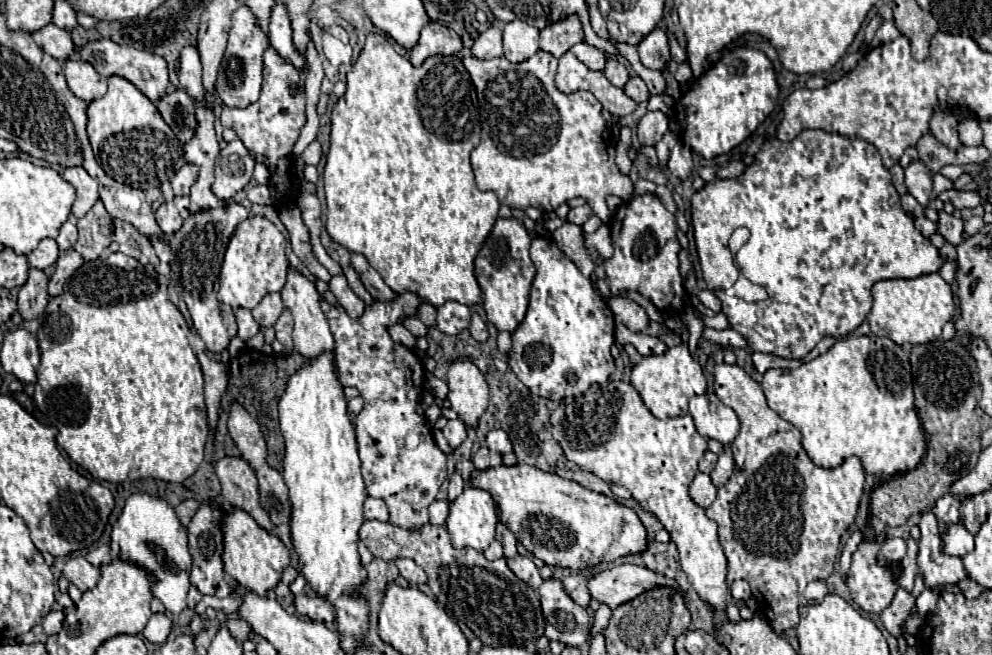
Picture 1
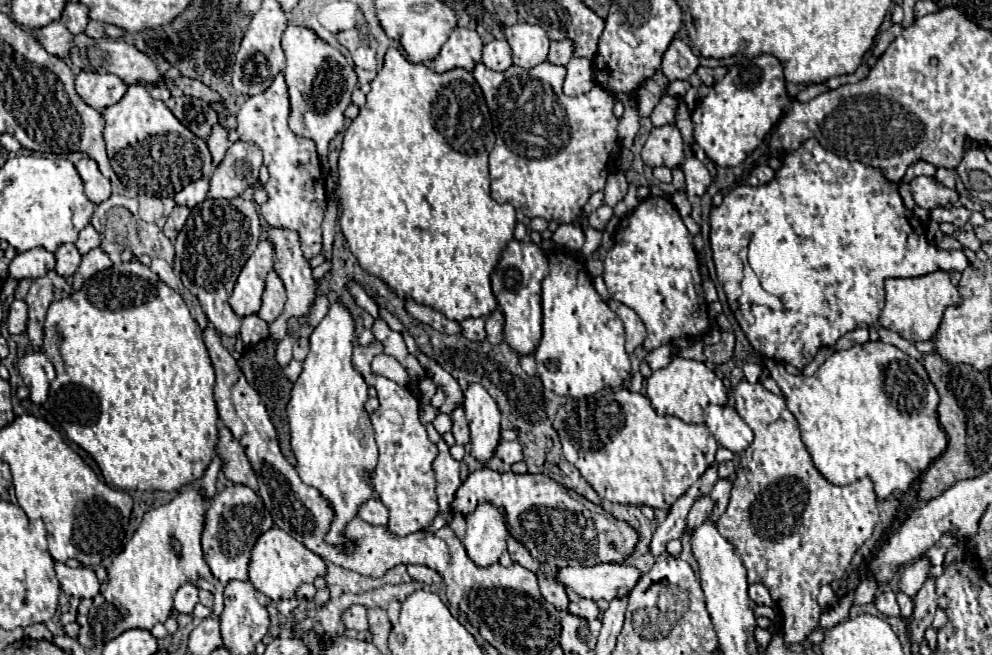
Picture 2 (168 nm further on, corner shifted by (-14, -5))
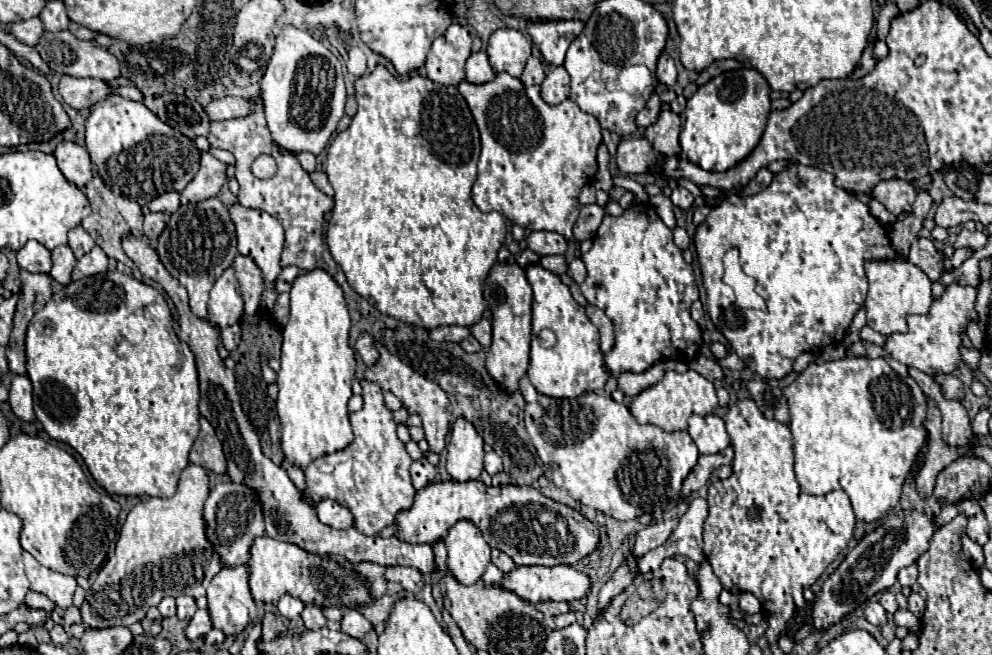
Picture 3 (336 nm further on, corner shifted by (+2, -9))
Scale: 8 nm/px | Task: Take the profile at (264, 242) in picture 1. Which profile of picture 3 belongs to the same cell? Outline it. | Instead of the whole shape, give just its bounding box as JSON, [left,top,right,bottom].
[208,266,244,328]

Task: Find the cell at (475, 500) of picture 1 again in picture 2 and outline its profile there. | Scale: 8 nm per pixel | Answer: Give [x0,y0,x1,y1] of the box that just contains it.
[462,504,508,566]

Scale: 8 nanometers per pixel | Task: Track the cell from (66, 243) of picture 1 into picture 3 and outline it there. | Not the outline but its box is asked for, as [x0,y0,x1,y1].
[68,226,94,258]

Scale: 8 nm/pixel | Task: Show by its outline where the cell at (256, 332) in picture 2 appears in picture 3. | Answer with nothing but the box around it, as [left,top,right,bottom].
[220,324,242,350]

